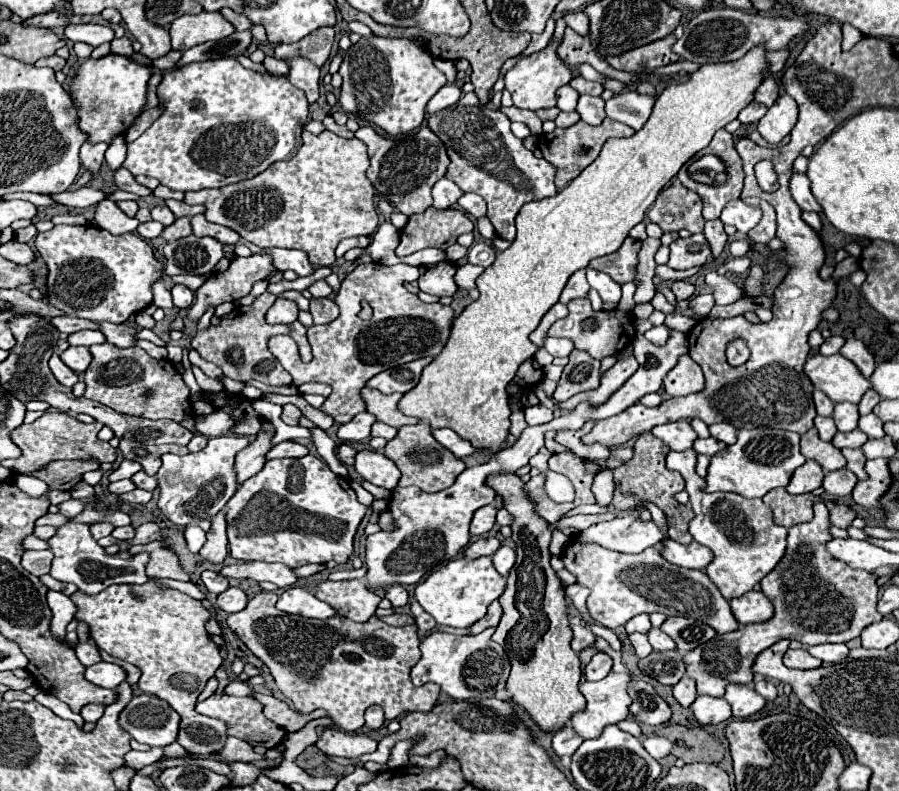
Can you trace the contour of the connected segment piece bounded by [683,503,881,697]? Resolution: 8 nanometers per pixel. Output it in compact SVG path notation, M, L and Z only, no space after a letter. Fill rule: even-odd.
M815 503L813 521L799 523L789 529L785 557L769 575L761 579L763 593L775 605L775 615L769 621L743 625L729 635L717 635L709 643L689 651L683 657L685 675L693 677L699 695L723 697L729 683L751 685L751 665L755 657L779 639L797 639L803 645L847 643L859 637L867 625L881 619L881 615L875 611L879 591L875 583L877 577L873 577L869 571L851 569L827 555L825 543L831 539L829 525L827 507L823 503Z

